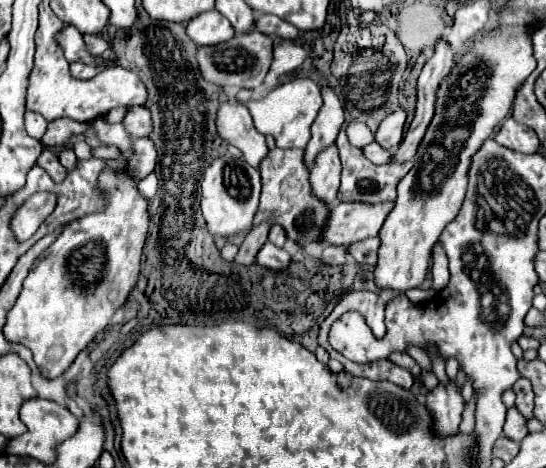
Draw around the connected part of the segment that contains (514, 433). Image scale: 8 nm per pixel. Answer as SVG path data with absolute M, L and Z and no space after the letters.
M510 408L504 424L504 436L508 436L514 442L520 442L528 434L526 430L526 418L520 414L518 408Z

